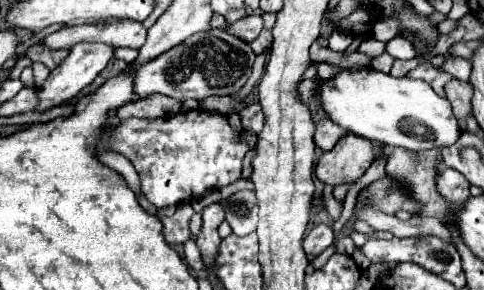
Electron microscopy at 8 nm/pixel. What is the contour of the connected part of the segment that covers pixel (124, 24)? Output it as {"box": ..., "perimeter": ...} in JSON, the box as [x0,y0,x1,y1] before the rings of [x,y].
{"box":[44,20,146,50],"perimeter":[[[118,20],[118,22],[98,22],[98,24],[82,24],[74,28],[60,28],[58,32],[44,38],[44,46],[48,48],[72,48],[80,42],[102,42],[114,48],[134,48],[140,50],[146,42],[146,28],[140,22]]]}

